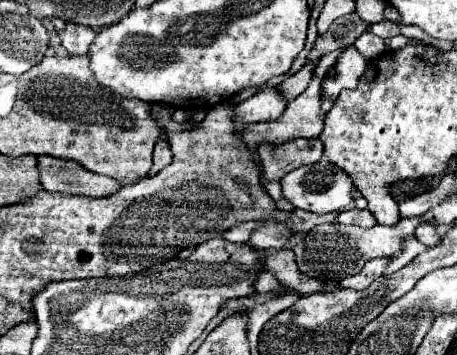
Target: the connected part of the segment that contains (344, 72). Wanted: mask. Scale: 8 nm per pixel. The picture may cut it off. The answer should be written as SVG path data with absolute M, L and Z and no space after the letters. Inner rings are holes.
M352 45L352 47L346 47L340 53L340 57L338 57L338 61L336 61L336 65L332 69L334 69L334 73L326 75L322 79L322 95L326 95L326 99L336 101L342 89L358 87L360 77L368 69L368 61Z

